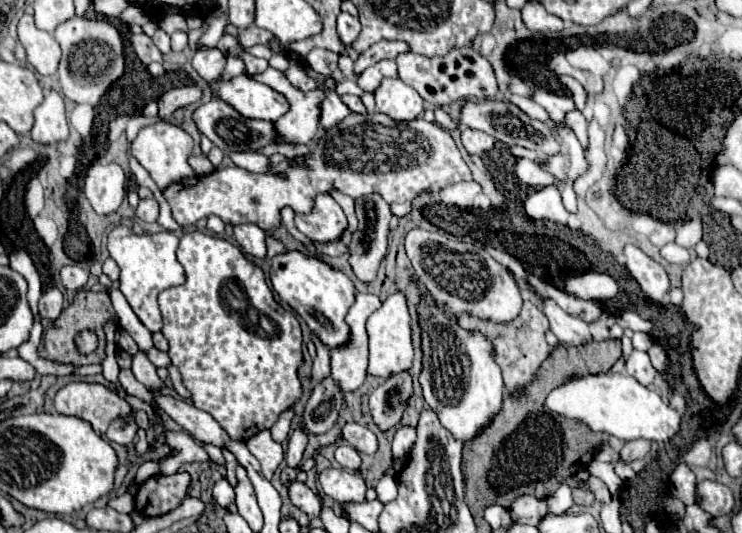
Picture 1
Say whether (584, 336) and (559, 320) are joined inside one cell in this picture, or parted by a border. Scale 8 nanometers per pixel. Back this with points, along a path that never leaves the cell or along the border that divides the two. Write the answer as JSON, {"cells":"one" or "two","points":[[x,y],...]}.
{"cells":"one","points":[[581,331]]}

